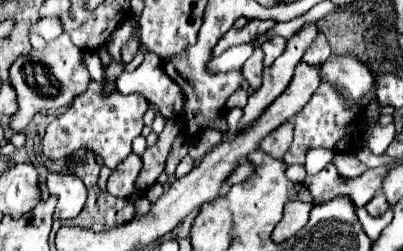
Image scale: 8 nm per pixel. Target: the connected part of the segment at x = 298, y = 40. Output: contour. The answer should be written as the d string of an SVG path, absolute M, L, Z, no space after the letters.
M315 24L303 26L299 32L293 34L293 38L287 42L285 52L269 68L265 68L263 86L249 96L249 102L243 108L243 118L239 128L249 126L271 104L271 100L275 100L289 86L295 66L301 62L303 54L311 46L311 40L315 40L317 34L319 28Z

